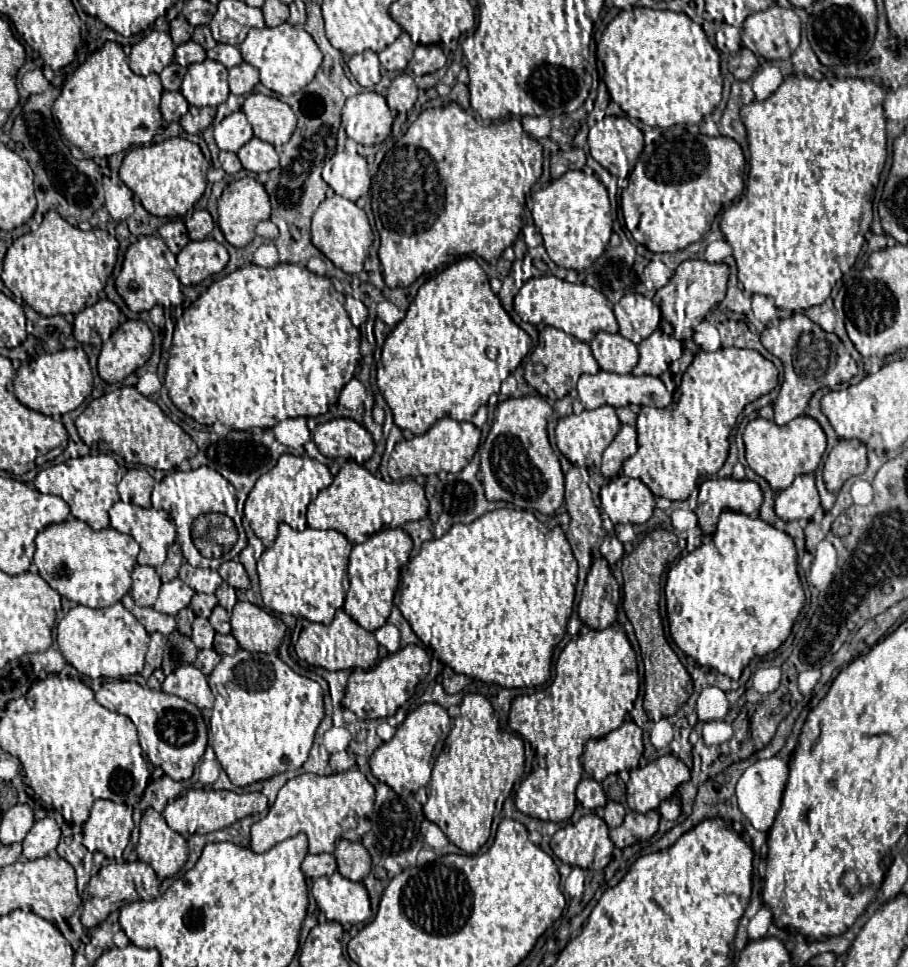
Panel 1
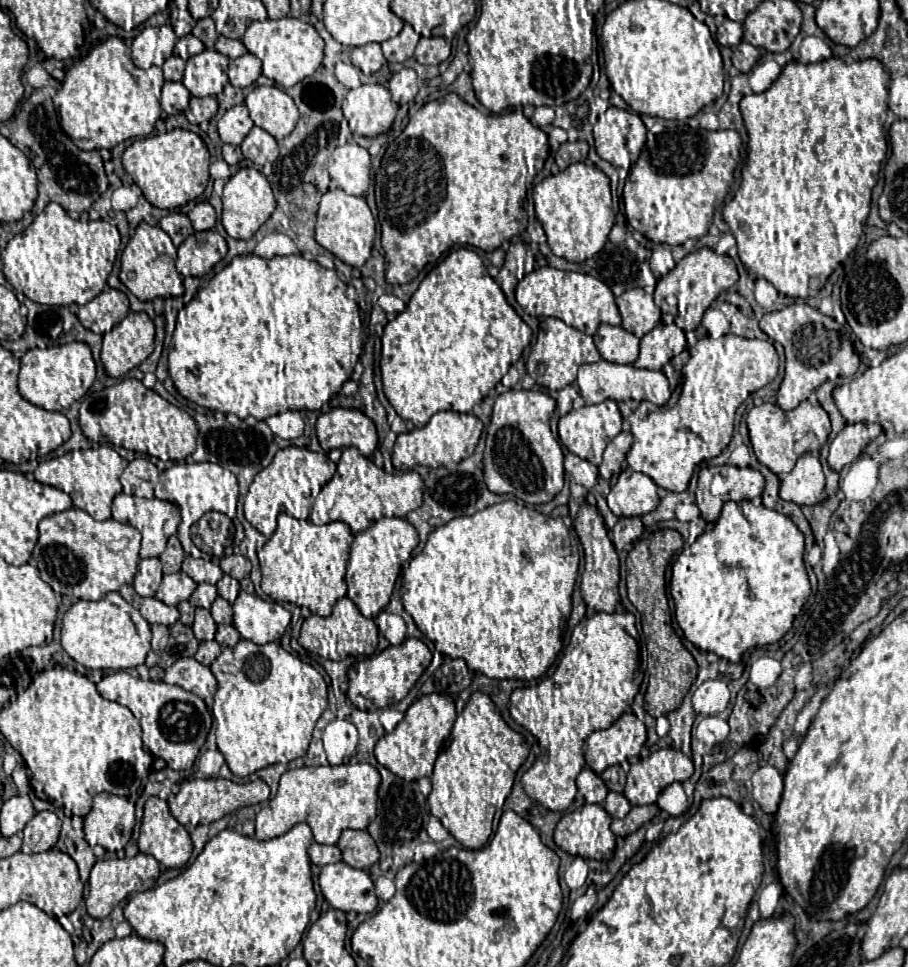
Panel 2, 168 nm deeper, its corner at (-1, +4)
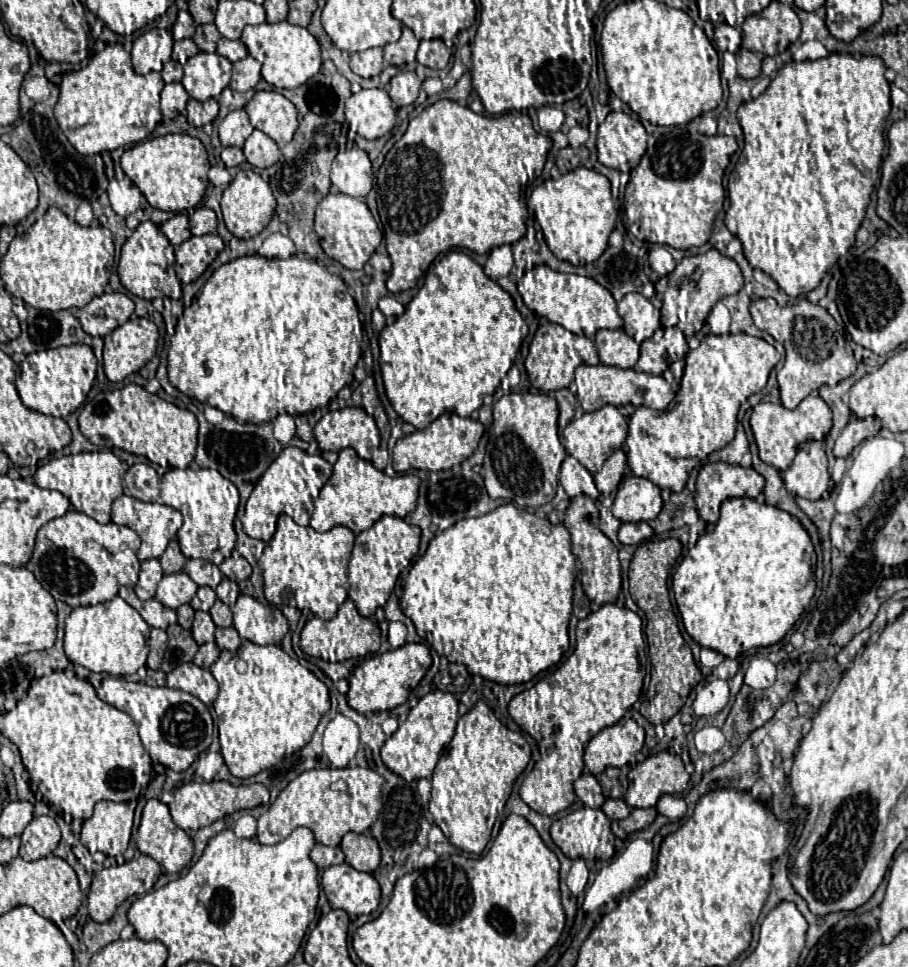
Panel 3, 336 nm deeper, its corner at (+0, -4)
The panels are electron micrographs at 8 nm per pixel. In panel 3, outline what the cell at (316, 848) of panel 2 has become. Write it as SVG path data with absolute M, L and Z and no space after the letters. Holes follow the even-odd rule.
M317 843L311 851L311 859L313 863L319 867L319 869L325 869L325 867L331 867L331 865L339 865L345 861L345 855L341 851L341 847L327 847L327 845L321 845Z

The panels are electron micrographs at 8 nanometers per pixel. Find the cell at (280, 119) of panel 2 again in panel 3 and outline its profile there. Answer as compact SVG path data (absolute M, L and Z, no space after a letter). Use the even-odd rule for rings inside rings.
M255 91L253 99L245 105L249 121L255 129L267 133L277 143L293 139L297 129L297 109L277 91Z

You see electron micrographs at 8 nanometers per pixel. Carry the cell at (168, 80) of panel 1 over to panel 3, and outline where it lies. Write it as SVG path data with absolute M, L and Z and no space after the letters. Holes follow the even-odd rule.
M167 61L165 65L163 65L163 71L161 71L161 75L163 75L163 81L165 83L173 83L173 81L179 81L181 77L183 77L183 65L179 63L179 61Z

